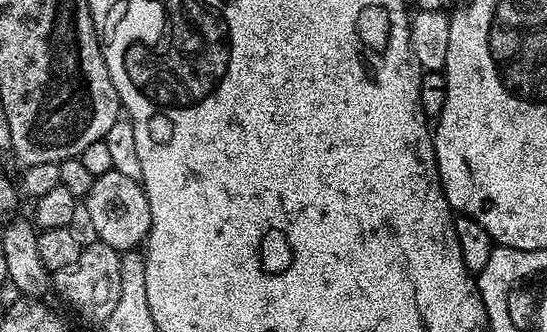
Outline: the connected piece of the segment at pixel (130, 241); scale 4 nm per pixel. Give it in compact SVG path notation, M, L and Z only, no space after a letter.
M113 170L95 176L94 185L84 197L84 216L90 219L90 228L101 243L112 246L119 254L135 251L150 233L150 203L141 183L128 174Z

